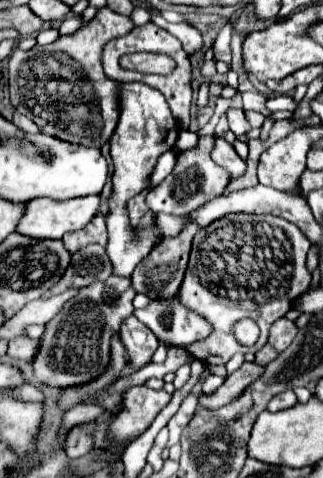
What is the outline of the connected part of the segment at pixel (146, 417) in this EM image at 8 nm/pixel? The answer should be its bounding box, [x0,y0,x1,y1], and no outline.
[112,385,170,441]

